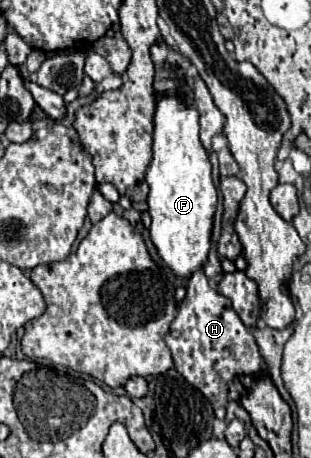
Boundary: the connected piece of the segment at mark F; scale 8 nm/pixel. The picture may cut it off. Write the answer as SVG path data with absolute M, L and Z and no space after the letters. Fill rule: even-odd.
M157 40L151 48L155 62L153 90L157 94L155 132L153 132L153 160L147 168L145 180L149 184L149 236L163 258L163 262L179 278L189 278L201 268L209 254L209 236L213 214L217 206L217 190L211 178L209 152L199 140L199 112L193 102L193 86L187 74L187 58L175 52L165 40Z

